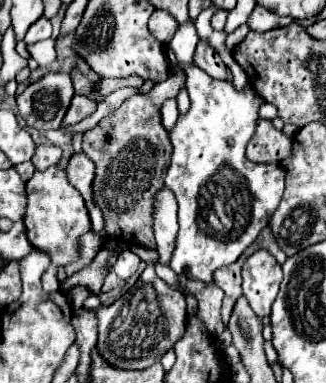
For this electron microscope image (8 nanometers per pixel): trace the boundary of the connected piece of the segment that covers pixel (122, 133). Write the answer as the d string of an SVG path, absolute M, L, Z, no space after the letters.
M174 67L170 71L170 77L158 83L150 93L132 95L120 105L120 109L116 109L112 115L104 117L94 129L84 133L82 151L96 165L96 177L92 181L94 205L102 209L106 225L102 233L90 231L82 235L80 241L82 255L76 263L66 267L68 275L74 275L82 267L90 265L108 239L156 249L150 213L152 213L154 195L164 185L164 177L166 177L166 169L170 167L170 153L172 153L170 137L162 127L158 107L166 99L176 97L180 89L184 89L184 85L186 85L186 75L180 71L180 67Z

